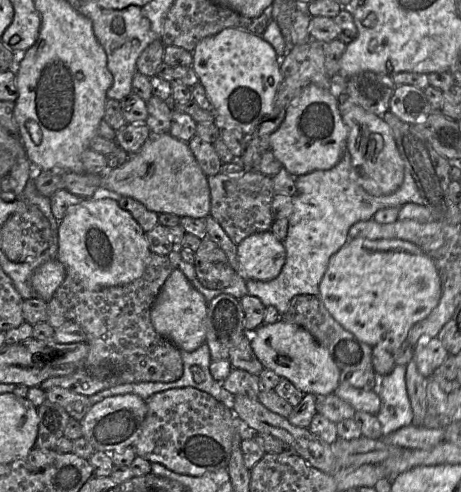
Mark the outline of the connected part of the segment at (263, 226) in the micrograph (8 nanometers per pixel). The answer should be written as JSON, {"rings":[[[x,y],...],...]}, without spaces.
{"rings":[[[257,171],[242,175],[219,173],[208,176],[210,188],[210,214],[236,245],[255,233],[271,230],[274,221],[272,200],[275,195],[272,178]]]}

